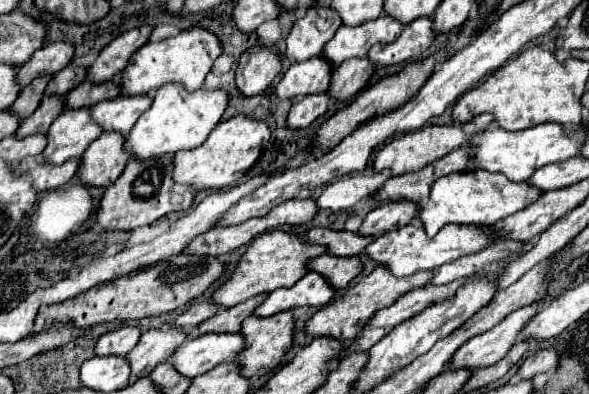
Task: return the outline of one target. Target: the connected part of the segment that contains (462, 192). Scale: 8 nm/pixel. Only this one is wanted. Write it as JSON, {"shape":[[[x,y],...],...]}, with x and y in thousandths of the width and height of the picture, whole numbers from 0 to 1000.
{"shape":[[[786,434],[745,449],[728,495],[708,515],[708,556],[715,556],[718,581],[728,602],[735,602],[756,571],[837,571],[868,541],[878,541],[902,520],[908,500],[919,500],[915,480],[905,480],[895,464],[861,459],[851,439],[827,434]]]}

